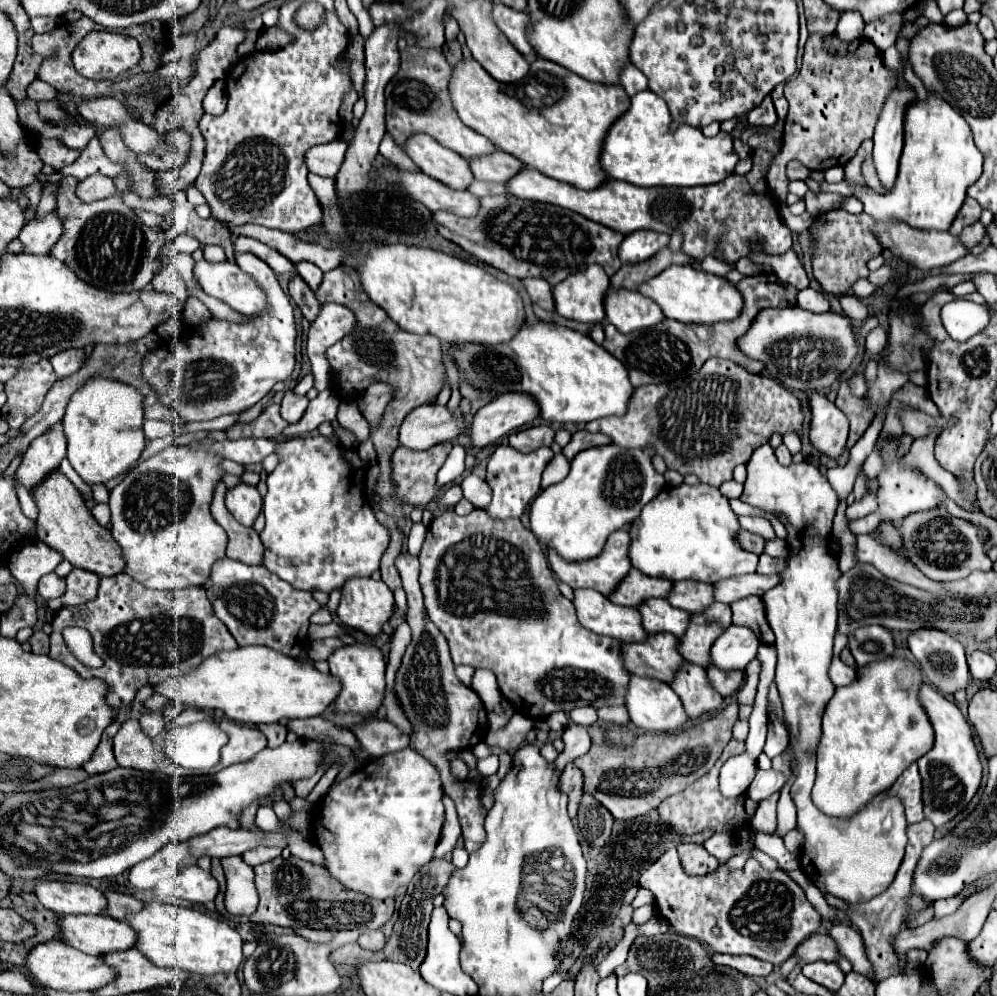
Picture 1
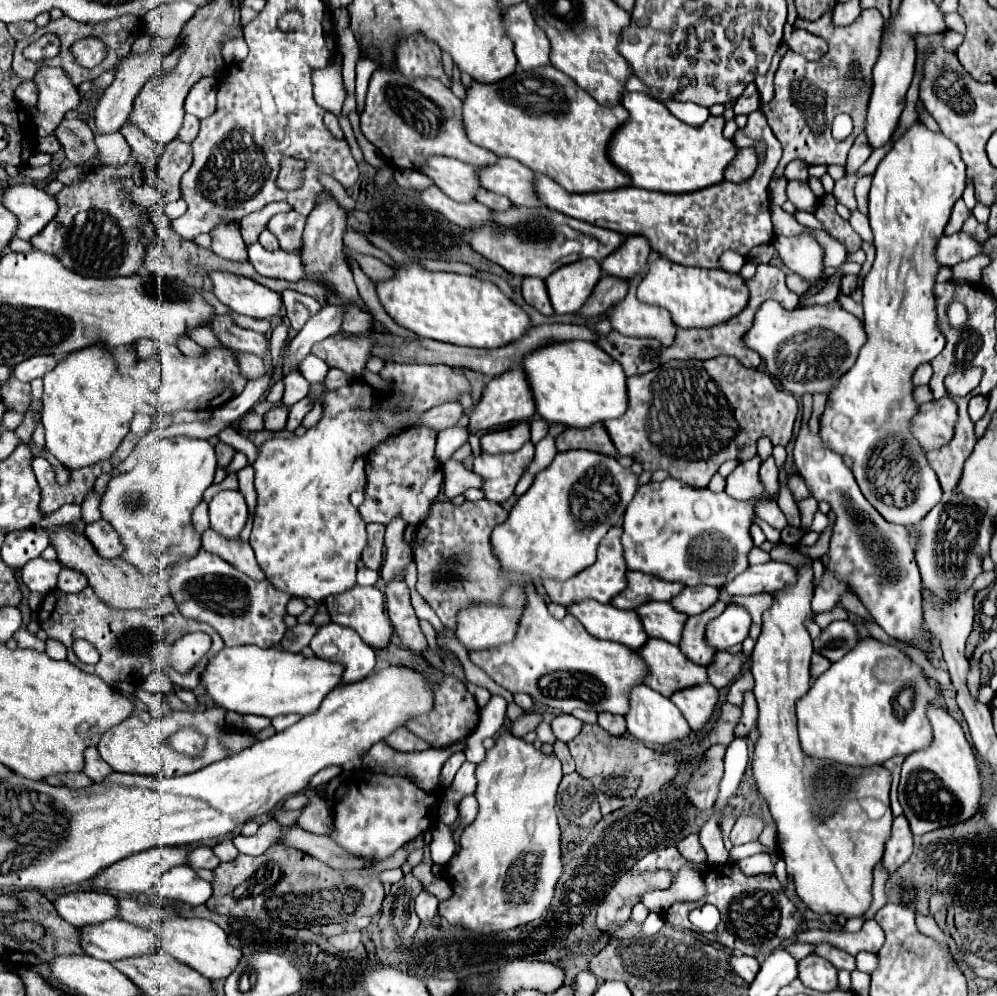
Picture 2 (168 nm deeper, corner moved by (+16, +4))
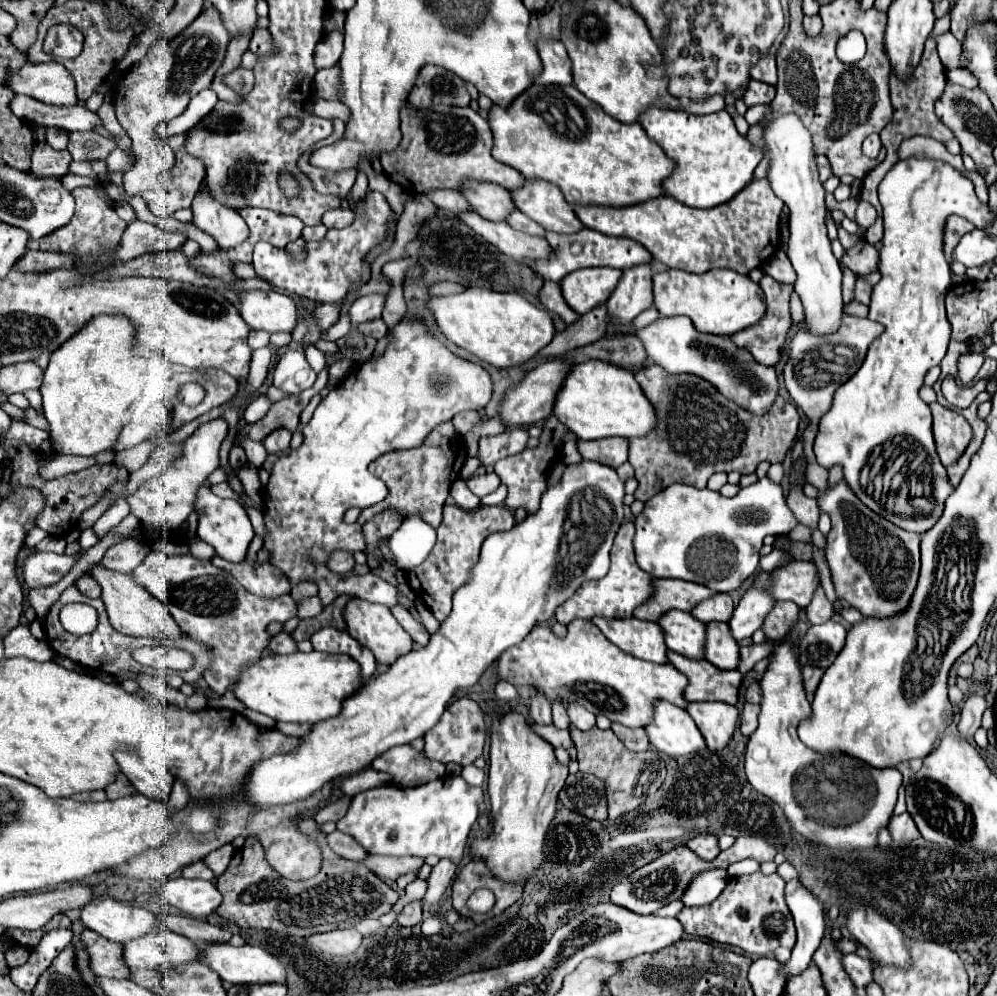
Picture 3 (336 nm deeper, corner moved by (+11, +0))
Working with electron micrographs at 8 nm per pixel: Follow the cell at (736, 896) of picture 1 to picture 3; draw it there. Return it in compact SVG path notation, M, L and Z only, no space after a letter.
M761 871L751 875L735 877L727 883L723 893L709 905L701 907L685 907L677 919L683 923L685 933L695 937L707 937L717 943L727 943L741 947L745 953L753 955L769 955L773 949L793 947L795 945L795 925L789 907L785 905L785 881L773 873L763 875Z

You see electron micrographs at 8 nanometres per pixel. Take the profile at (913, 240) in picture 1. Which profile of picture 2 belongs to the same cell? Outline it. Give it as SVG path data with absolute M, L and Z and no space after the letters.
M958 231L954 235L942 235L936 245L936 261L942 267L954 267L960 261L976 257L980 253L980 243L972 241L970 235Z

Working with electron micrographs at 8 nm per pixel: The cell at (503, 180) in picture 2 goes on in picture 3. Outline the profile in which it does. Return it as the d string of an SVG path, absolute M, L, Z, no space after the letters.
M527 179L525 185L511 191L511 195L517 209L537 221L545 231L577 233L585 229L573 207L565 201L561 189L549 181Z

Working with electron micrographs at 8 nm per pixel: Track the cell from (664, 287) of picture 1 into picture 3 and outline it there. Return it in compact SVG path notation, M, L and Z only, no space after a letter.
M667 269L653 277L653 293L655 307L663 317L687 315L701 333L731 337L731 333L739 333L755 325L765 315L765 297L761 287L747 275L741 275L733 269L713 269L701 275Z

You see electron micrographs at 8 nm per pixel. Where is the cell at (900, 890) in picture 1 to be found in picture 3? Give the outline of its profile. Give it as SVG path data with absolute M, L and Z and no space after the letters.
M905 811L903 815L895 815L889 821L889 833L893 837L893 841L897 843L911 843L913 839L921 837L917 825L913 823L913 817Z

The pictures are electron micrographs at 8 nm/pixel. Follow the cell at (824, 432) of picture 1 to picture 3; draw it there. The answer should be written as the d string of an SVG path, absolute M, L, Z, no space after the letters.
M841 481L835 487L827 487L819 497L819 509L825 511L831 517L831 531L827 535L827 563L833 573L833 585L837 591L837 597L845 599L851 607L859 609L865 617L891 617L901 613L915 591L917 579L919 579L919 535L909 533L881 515L867 509L855 493Z

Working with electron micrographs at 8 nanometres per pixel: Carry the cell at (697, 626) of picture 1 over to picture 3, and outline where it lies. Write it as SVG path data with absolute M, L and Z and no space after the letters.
M709 623L707 625L707 641L705 641L705 657L719 669L737 669L741 657L737 641L729 633L727 623Z

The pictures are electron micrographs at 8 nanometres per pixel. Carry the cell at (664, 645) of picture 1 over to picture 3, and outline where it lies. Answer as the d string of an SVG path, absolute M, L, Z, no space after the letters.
M669 651L669 663L689 679L689 687L685 689L687 701L723 701L737 705L743 673L721 671L709 661L693 661L673 651Z

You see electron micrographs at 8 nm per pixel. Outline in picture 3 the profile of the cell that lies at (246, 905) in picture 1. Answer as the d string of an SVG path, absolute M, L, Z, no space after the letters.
M197 861L197 863L191 863L191 865L183 867L181 875L191 877L191 879L205 879L205 881L211 881L215 877L213 871L207 865L203 865L203 861Z

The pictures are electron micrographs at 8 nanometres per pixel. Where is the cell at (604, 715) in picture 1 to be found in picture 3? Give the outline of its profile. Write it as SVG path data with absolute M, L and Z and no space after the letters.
M613 723L611 729L613 729L613 733L621 739L621 743L623 743L629 751L645 751L645 749L649 749L649 745L651 745L645 729L629 729L629 727L619 725L619 723Z

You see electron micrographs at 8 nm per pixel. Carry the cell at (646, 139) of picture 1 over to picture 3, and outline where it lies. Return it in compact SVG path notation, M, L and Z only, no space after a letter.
M649 109L641 115L645 133L677 161L677 169L665 181L667 195L689 207L709 209L731 201L753 181L753 171L763 159L763 149L751 145L737 129L727 111L711 115L689 115L685 111Z

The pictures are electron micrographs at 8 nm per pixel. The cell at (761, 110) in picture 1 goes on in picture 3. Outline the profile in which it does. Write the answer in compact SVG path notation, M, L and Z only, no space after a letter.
M749 81L747 89L745 89L745 103L747 107L753 107L753 105L759 105L759 103L771 103L775 97L775 87L773 85L765 85L763 81Z

